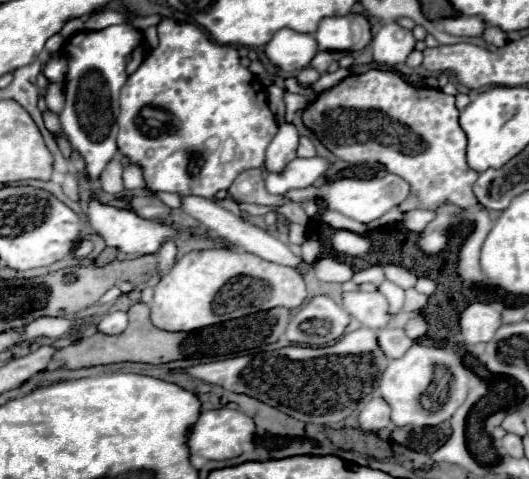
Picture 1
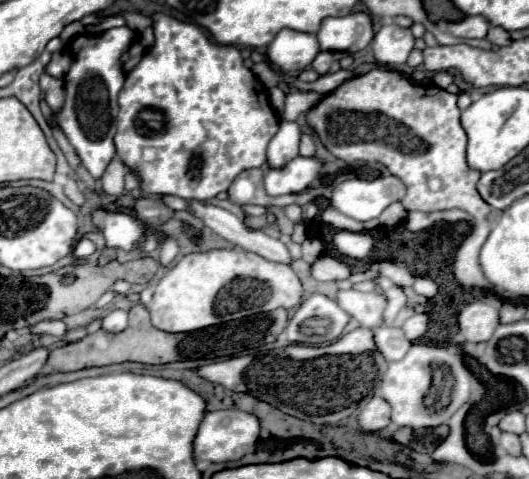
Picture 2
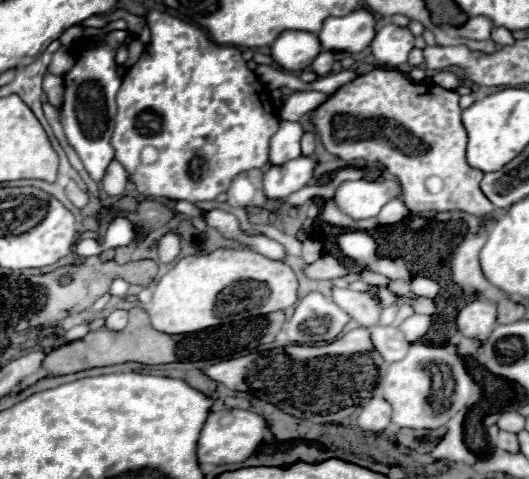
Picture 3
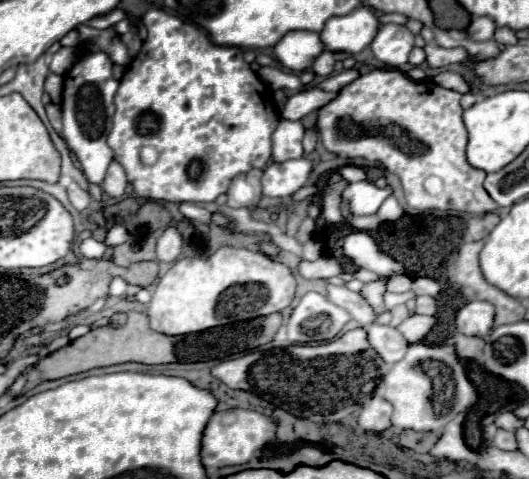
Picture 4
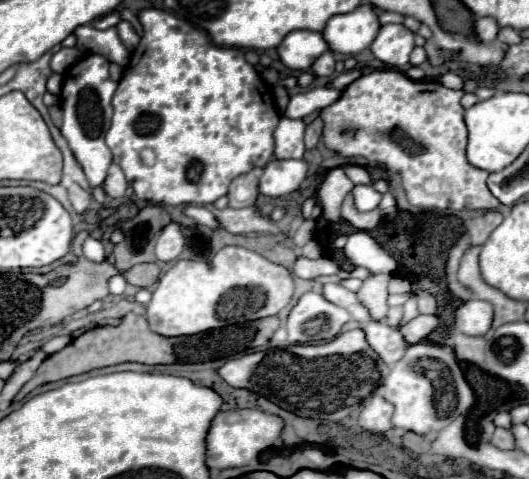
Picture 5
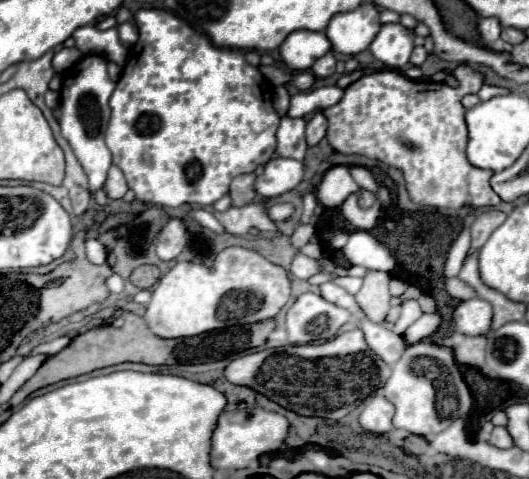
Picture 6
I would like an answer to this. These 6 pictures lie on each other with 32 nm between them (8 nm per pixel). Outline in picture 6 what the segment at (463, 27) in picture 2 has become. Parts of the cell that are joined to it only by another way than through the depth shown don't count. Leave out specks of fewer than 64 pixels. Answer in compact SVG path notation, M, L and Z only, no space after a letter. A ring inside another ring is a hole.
M482 18L480 20L480 24L478 24L478 28L480 28L480 34L482 34L482 38L488 42L488 44L494 44L496 40L500 40L500 22L496 20L496 18Z

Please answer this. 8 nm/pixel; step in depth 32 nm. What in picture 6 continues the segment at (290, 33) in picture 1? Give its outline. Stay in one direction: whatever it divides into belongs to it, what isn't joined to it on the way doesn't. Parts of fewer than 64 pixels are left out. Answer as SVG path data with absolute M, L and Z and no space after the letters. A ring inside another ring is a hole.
M296 30L292 32L284 44L280 46L282 60L290 70L310 70L312 64L328 54L332 50L330 40L326 38L324 32L312 32L312 30Z

